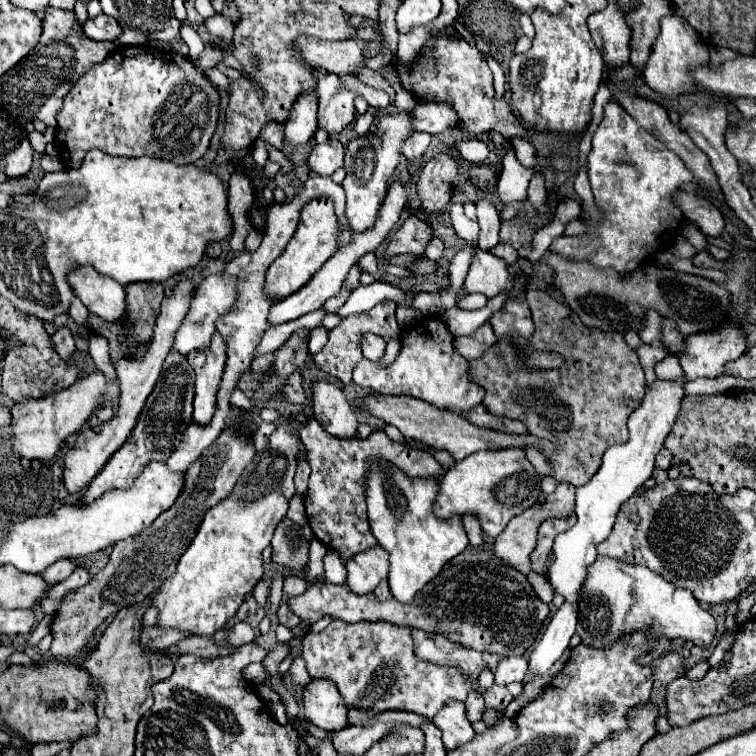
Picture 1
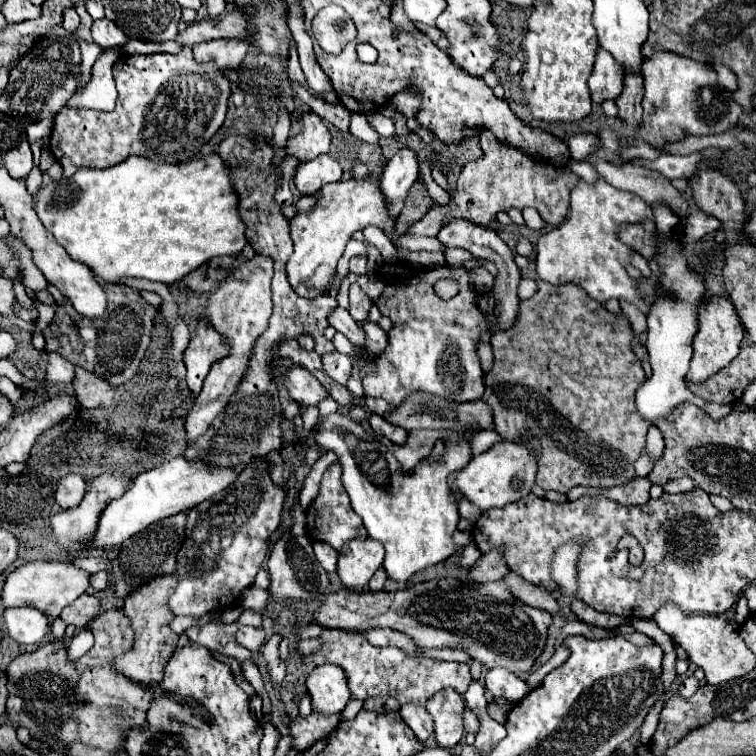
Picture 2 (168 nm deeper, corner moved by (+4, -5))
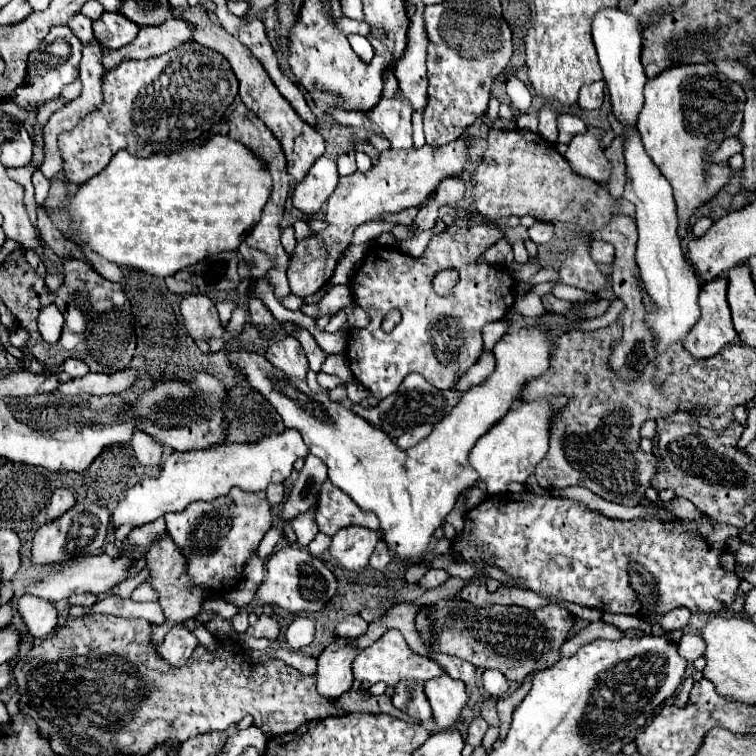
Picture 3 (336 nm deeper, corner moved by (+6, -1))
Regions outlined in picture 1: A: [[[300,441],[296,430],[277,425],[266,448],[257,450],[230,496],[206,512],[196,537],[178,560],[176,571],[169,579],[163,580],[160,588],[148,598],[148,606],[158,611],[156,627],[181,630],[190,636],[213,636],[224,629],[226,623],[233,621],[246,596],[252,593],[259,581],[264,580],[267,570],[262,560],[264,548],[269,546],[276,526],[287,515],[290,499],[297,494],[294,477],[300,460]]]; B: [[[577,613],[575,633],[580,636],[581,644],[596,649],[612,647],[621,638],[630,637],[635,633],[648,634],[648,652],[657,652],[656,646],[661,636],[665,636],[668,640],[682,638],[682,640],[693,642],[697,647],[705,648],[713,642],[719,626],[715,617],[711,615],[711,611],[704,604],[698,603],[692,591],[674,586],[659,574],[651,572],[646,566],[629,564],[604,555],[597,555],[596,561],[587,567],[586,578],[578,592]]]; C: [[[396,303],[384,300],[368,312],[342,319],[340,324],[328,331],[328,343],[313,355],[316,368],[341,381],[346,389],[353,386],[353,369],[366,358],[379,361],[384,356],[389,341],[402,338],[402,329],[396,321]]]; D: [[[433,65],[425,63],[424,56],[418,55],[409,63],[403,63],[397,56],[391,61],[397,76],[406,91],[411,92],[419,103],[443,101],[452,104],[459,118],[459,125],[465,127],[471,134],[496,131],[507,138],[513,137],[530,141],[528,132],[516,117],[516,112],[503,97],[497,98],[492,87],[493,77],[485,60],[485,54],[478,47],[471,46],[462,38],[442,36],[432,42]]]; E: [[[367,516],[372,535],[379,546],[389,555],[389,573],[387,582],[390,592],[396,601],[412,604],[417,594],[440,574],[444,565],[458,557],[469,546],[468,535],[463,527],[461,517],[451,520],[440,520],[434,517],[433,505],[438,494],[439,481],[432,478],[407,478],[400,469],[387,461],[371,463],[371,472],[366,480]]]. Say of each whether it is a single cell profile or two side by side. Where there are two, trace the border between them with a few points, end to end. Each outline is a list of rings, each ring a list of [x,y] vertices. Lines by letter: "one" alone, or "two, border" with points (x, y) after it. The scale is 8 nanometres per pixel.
A: one
B: one
C: two, border (386, 343), (377, 334), (367, 332), (360, 339), (363, 357)
D: one
E: one

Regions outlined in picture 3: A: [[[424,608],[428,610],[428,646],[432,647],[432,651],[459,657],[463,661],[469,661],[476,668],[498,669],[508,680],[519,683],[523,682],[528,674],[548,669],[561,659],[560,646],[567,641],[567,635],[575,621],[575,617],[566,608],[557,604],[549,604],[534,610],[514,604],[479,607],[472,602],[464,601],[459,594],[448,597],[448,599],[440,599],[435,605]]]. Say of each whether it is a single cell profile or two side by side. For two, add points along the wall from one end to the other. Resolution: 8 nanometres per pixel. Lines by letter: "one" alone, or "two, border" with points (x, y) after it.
A: one

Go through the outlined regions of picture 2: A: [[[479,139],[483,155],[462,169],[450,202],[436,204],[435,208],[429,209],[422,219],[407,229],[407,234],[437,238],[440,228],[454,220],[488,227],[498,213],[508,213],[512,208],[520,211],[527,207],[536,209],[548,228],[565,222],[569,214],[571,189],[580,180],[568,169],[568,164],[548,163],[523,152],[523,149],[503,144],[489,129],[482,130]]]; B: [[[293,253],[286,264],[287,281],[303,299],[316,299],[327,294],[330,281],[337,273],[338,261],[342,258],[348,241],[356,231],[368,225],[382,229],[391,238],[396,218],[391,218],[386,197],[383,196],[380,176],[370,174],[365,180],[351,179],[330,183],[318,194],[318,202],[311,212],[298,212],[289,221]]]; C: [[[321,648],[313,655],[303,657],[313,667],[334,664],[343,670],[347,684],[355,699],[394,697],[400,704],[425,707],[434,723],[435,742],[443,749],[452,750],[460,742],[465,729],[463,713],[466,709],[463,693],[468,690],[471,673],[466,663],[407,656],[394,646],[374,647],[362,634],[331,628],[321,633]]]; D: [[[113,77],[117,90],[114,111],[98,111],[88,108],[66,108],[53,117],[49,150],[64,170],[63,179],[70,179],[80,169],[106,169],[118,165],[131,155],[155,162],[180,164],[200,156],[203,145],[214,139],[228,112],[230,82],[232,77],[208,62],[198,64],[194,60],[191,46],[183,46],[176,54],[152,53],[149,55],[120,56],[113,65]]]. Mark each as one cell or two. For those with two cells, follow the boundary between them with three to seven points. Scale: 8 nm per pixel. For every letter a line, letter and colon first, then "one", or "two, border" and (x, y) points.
A: one
B: one
C: two, border (462, 694), (455, 688), (441, 688), (425, 703), (425, 706)
D: one

